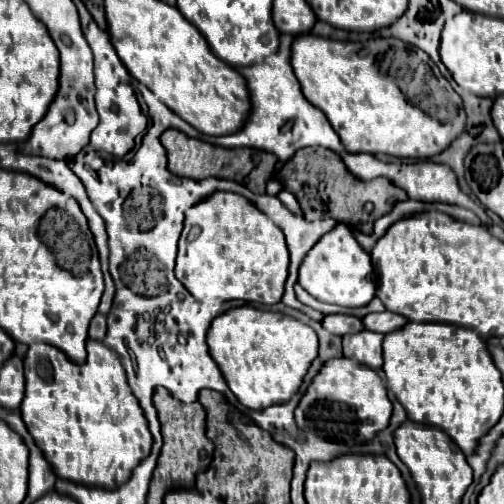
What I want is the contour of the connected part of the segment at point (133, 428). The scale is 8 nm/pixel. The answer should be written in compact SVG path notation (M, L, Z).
M87 341L87 361L83 365L73 365L57 347L33 343L25 355L25 399L21 403L21 417L55 475L83 487L115 491L127 483L131 471L151 453L147 419L125 381L123 365L117 353L101 341Z

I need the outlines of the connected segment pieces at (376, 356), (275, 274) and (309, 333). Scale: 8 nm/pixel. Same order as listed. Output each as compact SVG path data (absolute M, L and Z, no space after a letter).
M363 329L355 335L343 337L343 357L355 359L361 365L371 367L373 371L379 371L383 365L381 343L383 343L383 335Z
M213 193L199 205L187 209L185 227L179 239L179 253L175 275L183 281L183 287L199 301L233 301L241 299L247 303L275 305L283 297L285 279L289 267L289 251L281 229L255 205L237 193Z
M251 305L219 315L209 327L207 345L227 387L239 403L249 409L287 403L299 391L303 377L319 351L317 335L309 325L289 315L261 311Z

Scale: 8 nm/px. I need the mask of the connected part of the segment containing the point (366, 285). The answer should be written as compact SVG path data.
M339 223L331 233L323 235L303 259L299 267L299 285L323 303L333 303L341 307L363 307L375 297L377 277L371 265L371 257L361 249L351 229Z

